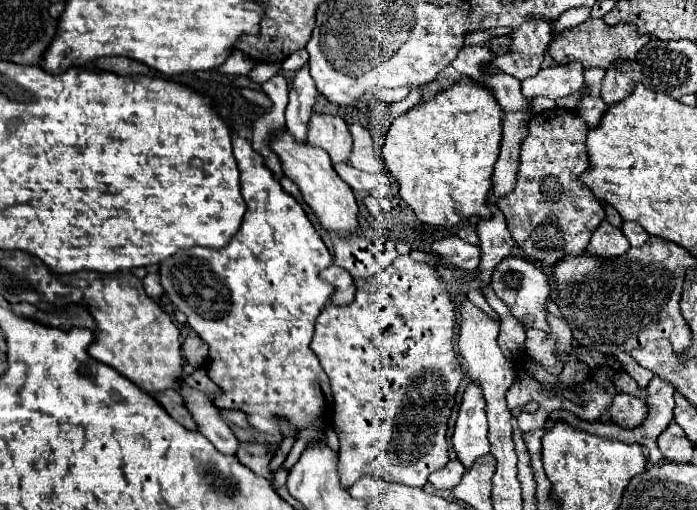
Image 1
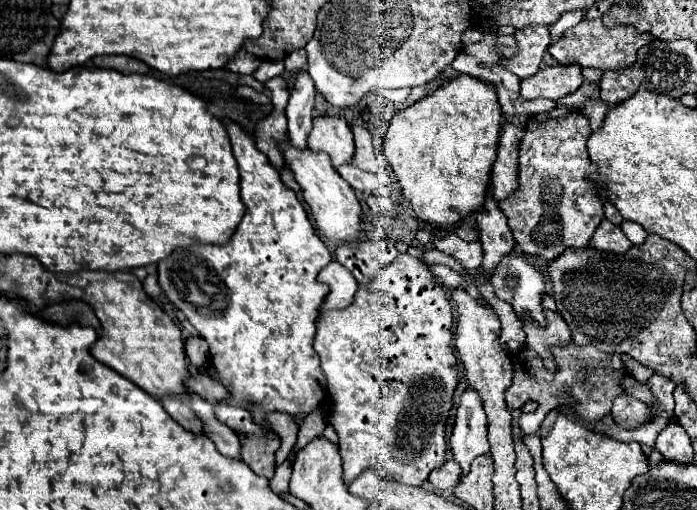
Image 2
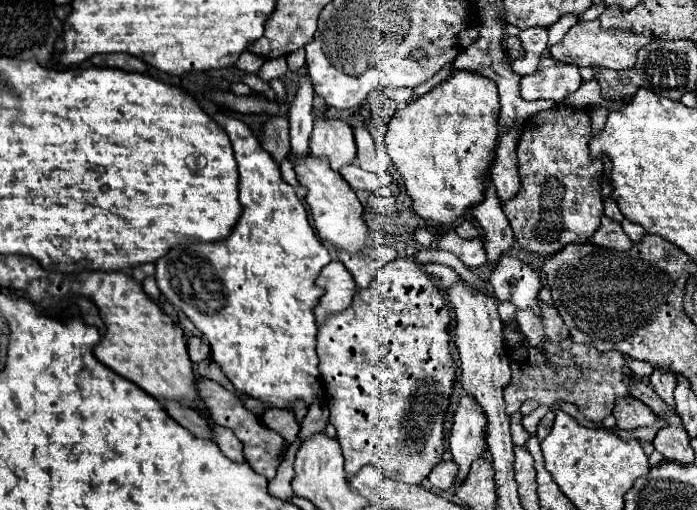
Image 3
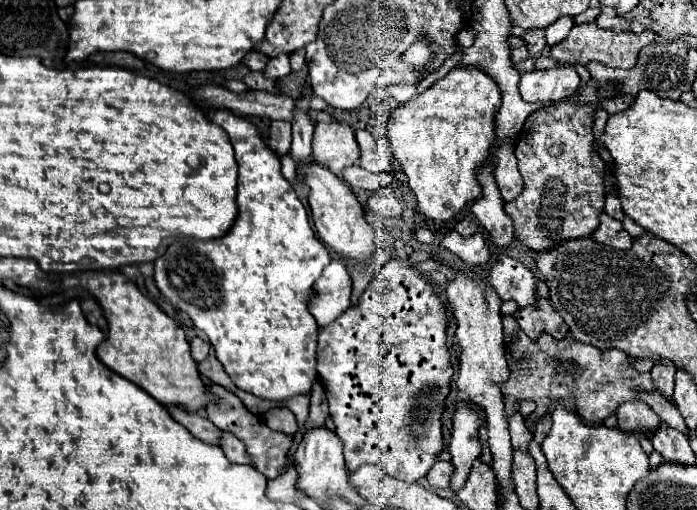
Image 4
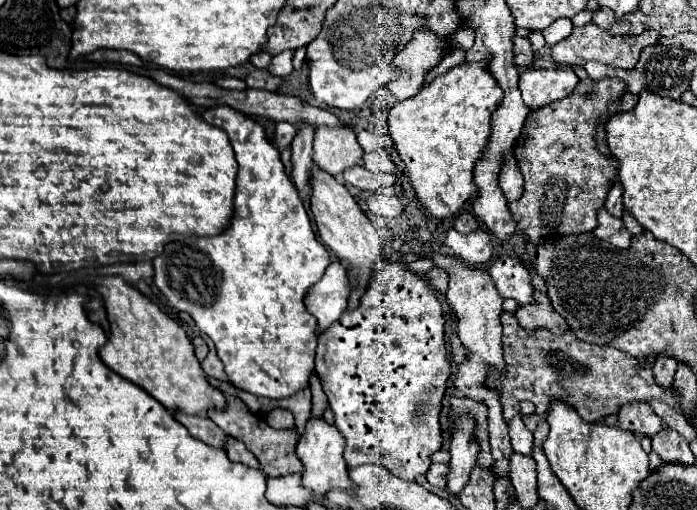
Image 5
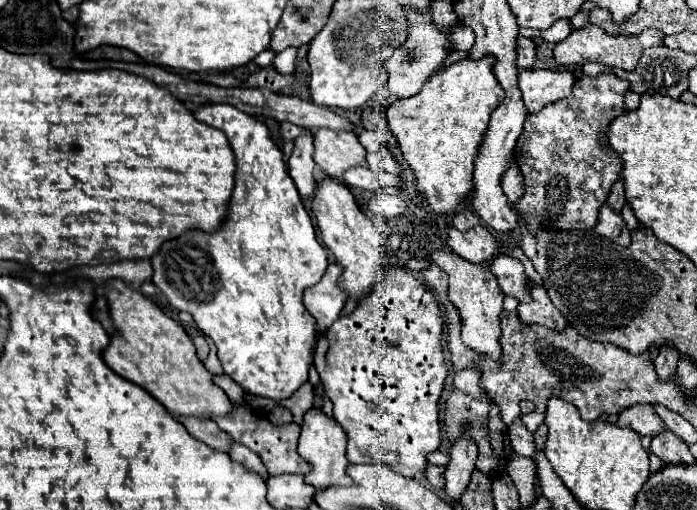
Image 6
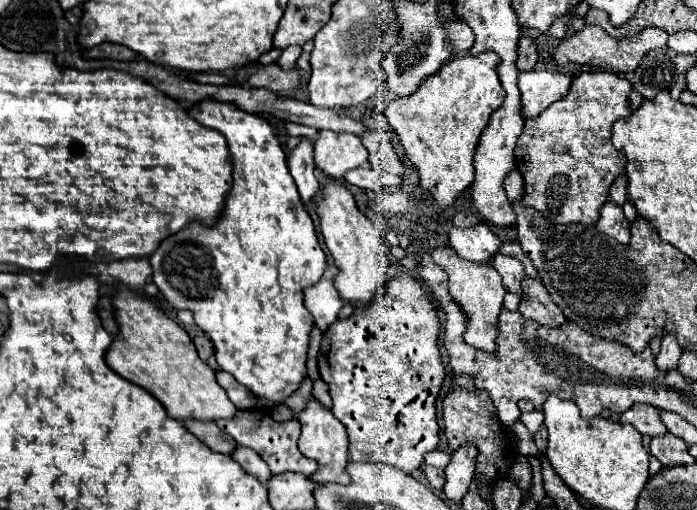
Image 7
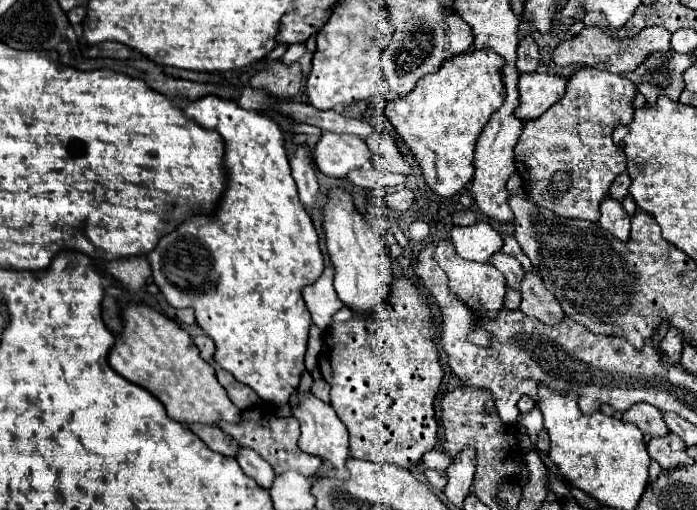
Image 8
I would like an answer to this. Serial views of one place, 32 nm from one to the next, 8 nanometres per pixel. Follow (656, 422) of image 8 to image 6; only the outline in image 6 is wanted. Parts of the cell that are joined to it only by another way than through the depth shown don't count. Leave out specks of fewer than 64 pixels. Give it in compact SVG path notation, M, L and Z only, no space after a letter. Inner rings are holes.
M636 404L630 408L624 408L618 418L620 428L632 428L640 436L656 436L660 430L664 430L664 424L660 416L654 412L650 404Z

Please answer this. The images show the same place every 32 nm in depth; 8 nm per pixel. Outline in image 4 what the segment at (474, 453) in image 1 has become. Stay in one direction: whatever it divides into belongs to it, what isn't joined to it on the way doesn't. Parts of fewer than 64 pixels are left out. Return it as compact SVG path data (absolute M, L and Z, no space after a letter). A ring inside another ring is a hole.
M462 402L460 408L454 414L454 428L452 428L452 438L450 438L450 454L452 454L452 464L456 466L456 472L452 474L452 490L460 490L470 474L472 462L482 454L482 444L478 430L484 424L480 414L470 408L468 402Z

